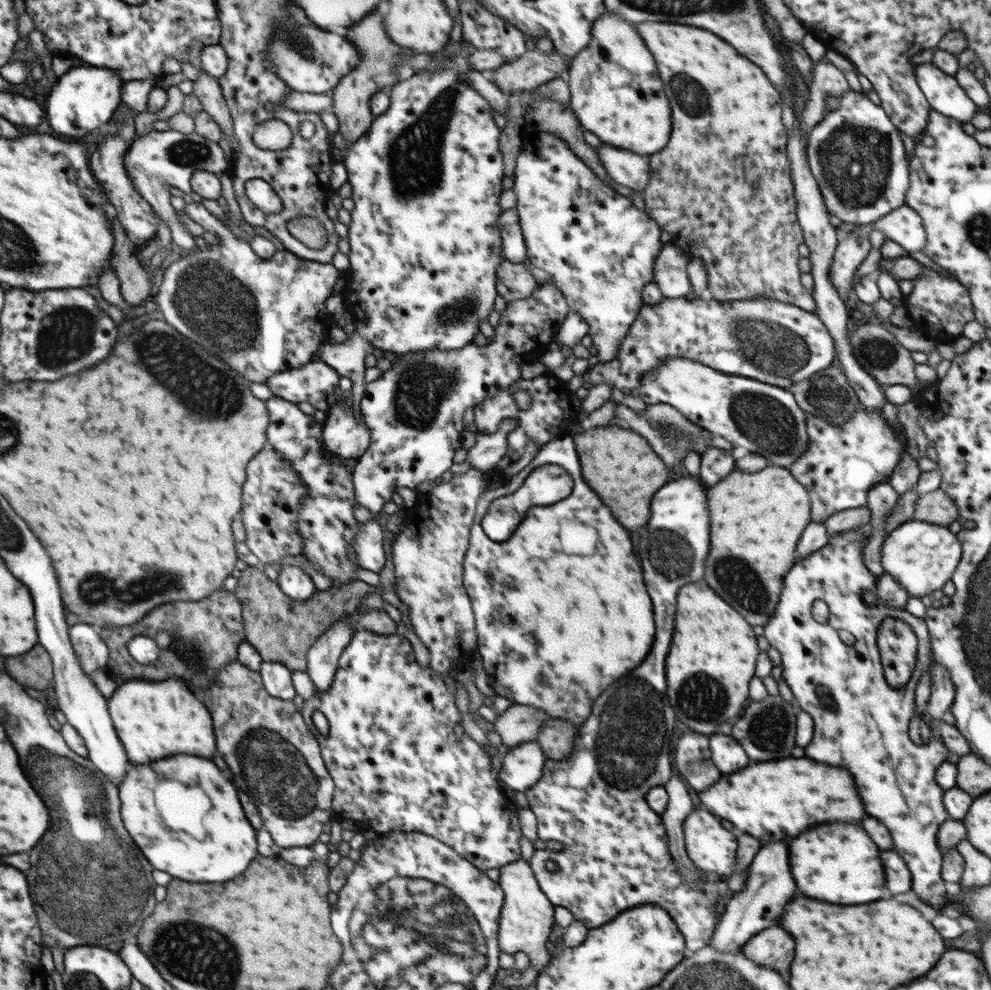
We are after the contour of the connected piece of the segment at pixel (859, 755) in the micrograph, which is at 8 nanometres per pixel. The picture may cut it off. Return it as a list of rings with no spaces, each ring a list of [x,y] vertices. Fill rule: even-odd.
[[[864,524],[856,529],[842,531],[829,538],[824,547],[804,557],[804,560],[796,560],[796,564],[784,576],[780,600],[772,619],[763,626],[764,637],[781,654],[784,682],[790,687],[800,708],[812,716],[814,732],[810,744],[804,747],[804,757],[828,766],[846,768],[854,776],[866,814],[882,820],[888,826],[894,838],[894,850],[906,860],[908,870],[912,872],[912,890],[924,904],[940,910],[946,902],[946,892],[949,892],[950,886],[941,876],[943,854],[938,846],[937,834],[940,825],[949,819],[949,815],[943,804],[942,787],[935,782],[935,777],[936,770],[947,761],[950,752],[943,745],[937,727],[932,722],[928,722],[933,731],[925,746],[914,744],[908,735],[908,723],[916,714],[916,685],[932,662],[931,642],[924,619],[914,616],[905,608],[875,604],[877,580],[862,558],[864,532],[868,528],[869,524]],[[816,600],[826,602],[830,610],[830,617],[825,625],[812,621],[812,604]],[[886,617],[908,623],[916,633],[918,642],[914,672],[908,683],[897,687],[890,686],[885,679],[877,645],[878,628]]]

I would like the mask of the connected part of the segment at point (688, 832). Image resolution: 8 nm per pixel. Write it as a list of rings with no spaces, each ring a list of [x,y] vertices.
[[[695,809],[685,820],[682,825],[684,830],[684,842],[688,858],[696,864],[696,868],[718,875],[732,875],[736,870],[736,858],[739,844],[737,843],[737,834],[730,832],[722,827],[718,820],[710,812]]]

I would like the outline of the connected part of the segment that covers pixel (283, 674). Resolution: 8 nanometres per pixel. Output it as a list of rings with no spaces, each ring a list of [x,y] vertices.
[[[263,662],[258,672],[268,694],[285,701],[293,700],[295,688],[292,684],[291,671],[286,666],[279,662]]]

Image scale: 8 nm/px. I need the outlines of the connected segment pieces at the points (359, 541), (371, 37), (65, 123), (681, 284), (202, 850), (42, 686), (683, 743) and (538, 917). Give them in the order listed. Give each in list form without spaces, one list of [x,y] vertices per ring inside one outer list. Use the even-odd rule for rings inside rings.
[[[372,519],[364,524],[360,523],[358,534],[352,546],[358,557],[358,565],[366,570],[379,573],[386,562],[382,543],[385,531],[382,530],[378,519]]]
[[[377,8],[362,17],[356,25],[348,27],[346,38],[358,48],[360,63],[342,77],[330,93],[332,112],[338,119],[338,132],[343,134],[347,144],[350,145],[358,141],[372,124],[374,118],[370,108],[372,95],[380,91],[389,91],[398,82],[398,76],[405,65],[415,58],[416,52],[401,47],[388,37],[388,33],[384,29],[384,18]]]
[[[92,66],[70,69],[47,91],[45,114],[48,116],[50,128],[56,134],[85,140],[86,137],[101,130],[102,126],[115,116],[123,104],[123,88],[124,80],[114,70]]]
[[[674,244],[664,245],[656,256],[654,279],[664,298],[686,297],[691,291],[688,277],[688,256]]]
[[[184,754],[144,766],[128,765],[118,788],[125,829],[140,844],[148,862],[152,862],[156,870],[168,872],[170,876],[188,882],[226,882],[242,874],[258,854],[256,830],[244,816],[236,788],[210,760]],[[164,782],[184,782],[188,786],[200,786],[210,798],[212,804],[208,808],[208,830],[202,840],[186,832],[174,832],[172,826],[168,826],[168,818],[164,818],[164,806],[160,806],[160,786],[164,786]]]
[[[42,644],[36,650],[6,658],[6,670],[12,678],[39,694],[54,684],[54,663]]]
[[[686,732],[674,746],[674,766],[695,790],[706,790],[720,778],[720,770],[711,760],[709,737]]]
[[[518,858],[516,862],[499,868],[500,879],[497,884],[504,892],[504,902],[500,913],[498,944],[501,952],[514,954],[519,950],[525,952],[532,965],[542,971],[548,968],[551,952],[546,950],[546,941],[553,931],[555,905],[548,900],[539,888],[529,861]]]

